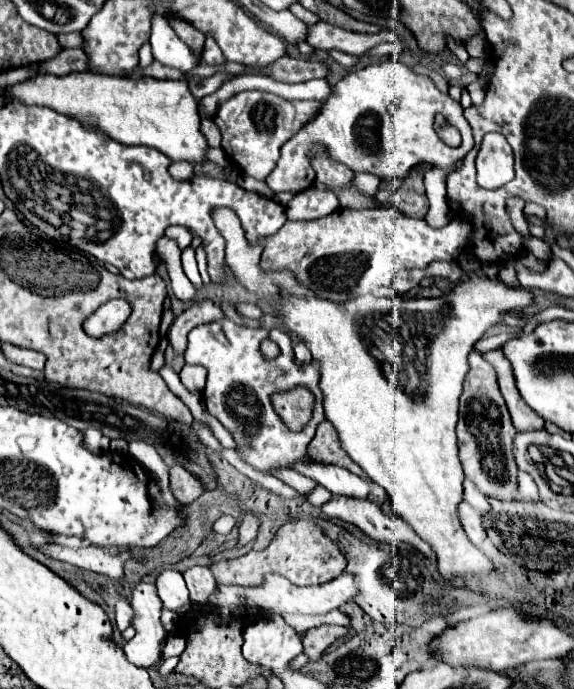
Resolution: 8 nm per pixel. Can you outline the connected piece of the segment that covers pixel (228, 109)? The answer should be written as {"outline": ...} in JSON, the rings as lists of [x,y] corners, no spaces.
{"outline":[[[243,90],[233,94],[223,106],[219,106],[215,114],[215,124],[221,128],[223,134],[223,150],[227,158],[235,160],[243,174],[253,176],[257,180],[266,180],[267,176],[277,164],[281,154],[281,146],[293,138],[301,126],[315,118],[321,110],[321,102],[301,102],[301,100],[285,100],[271,92],[261,90]]]}

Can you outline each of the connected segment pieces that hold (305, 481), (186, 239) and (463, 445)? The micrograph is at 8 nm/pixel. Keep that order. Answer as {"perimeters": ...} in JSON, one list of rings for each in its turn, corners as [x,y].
{"perimeters":[[[[291,468],[271,470],[271,476],[279,478],[281,482],[285,482],[287,486],[291,486],[291,488],[293,488],[293,490],[297,490],[299,494],[307,494],[311,488],[315,488],[315,486],[317,486],[317,482],[315,482],[315,480],[301,476],[299,472],[295,472],[295,470],[291,470]]],[[[169,226],[169,230],[165,230],[165,236],[171,238],[171,240],[175,240],[181,250],[191,244],[191,234],[183,226]]],[[[473,350],[469,354],[469,372],[465,376],[465,386],[461,394],[459,408],[459,426],[457,426],[457,444],[459,458],[465,470],[465,476],[471,478],[477,488],[497,500],[515,500],[517,498],[517,464],[513,454],[513,436],[515,426],[511,424],[509,410],[501,398],[495,370],[481,352]]]]}

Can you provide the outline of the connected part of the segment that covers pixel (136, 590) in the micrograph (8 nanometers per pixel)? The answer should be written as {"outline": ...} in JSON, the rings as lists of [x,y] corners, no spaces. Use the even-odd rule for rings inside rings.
{"outline":[[[145,582],[135,584],[131,590],[131,606],[137,616],[133,622],[137,634],[125,644],[123,650],[133,664],[149,668],[159,658],[159,644],[167,636],[159,620],[163,604],[157,596],[157,588]]]}

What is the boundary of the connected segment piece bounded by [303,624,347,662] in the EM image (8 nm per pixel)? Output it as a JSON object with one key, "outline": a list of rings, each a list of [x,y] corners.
{"outline":[[[323,624],[323,626],[317,626],[317,628],[311,628],[305,632],[305,638],[303,638],[303,652],[309,656],[311,662],[319,660],[323,656],[323,652],[339,638],[339,636],[345,636],[347,634],[347,628],[343,626],[329,626],[329,624]]]}

